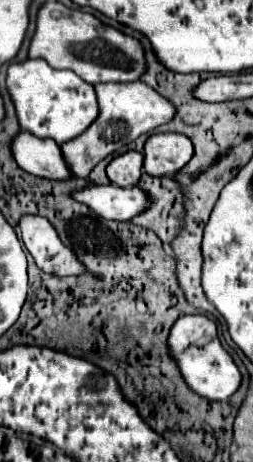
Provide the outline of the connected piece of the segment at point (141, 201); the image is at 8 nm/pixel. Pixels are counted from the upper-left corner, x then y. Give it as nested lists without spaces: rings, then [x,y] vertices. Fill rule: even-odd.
[[[93,185],[73,191],[71,197],[111,221],[129,221],[147,207],[147,195],[139,187],[121,189],[117,185]]]

